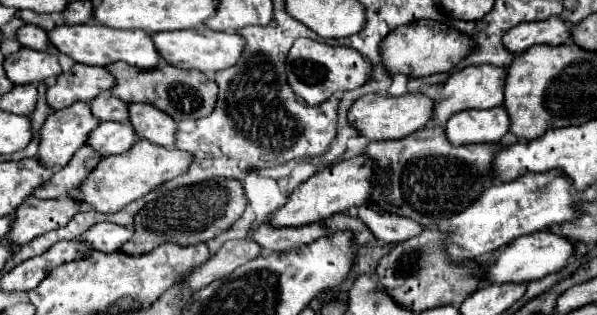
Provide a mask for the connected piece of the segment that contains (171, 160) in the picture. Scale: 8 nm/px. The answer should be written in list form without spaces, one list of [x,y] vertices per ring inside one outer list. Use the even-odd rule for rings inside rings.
[[[138,140],[126,154],[118,156],[104,156],[98,166],[80,182],[74,200],[80,204],[92,206],[96,212],[118,212],[126,204],[146,196],[150,190],[160,186],[162,182],[168,182],[176,178],[178,174],[184,174],[190,166],[190,154],[176,150],[176,148],[164,148],[156,146],[146,140]]]

